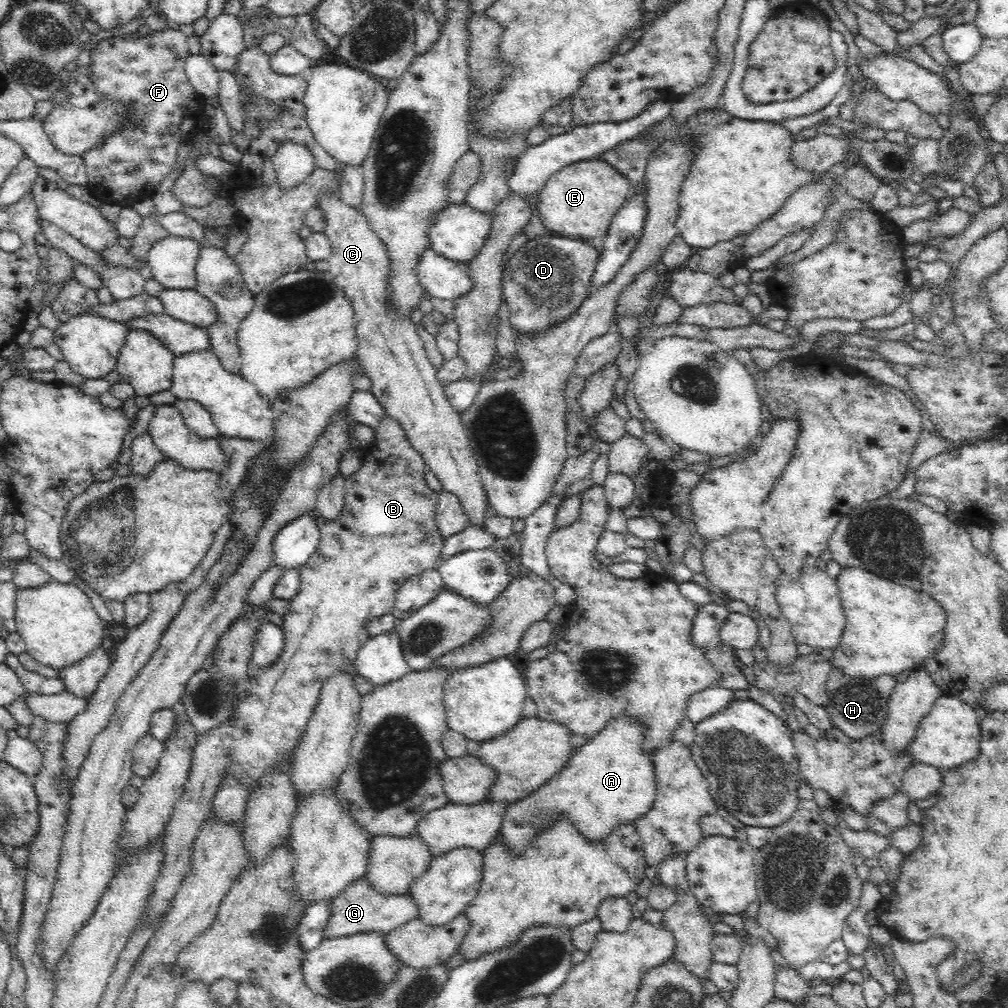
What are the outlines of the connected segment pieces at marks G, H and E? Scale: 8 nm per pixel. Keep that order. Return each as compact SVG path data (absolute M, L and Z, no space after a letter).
M364 875L363 878L349 883L332 900L324 939L350 937L356 934L365 934L370 930L382 930L387 936L397 926L402 926L405 922L417 918L418 914L418 903L411 895L406 893L382 895L379 890L375 890L375 886L371 886L367 875Z
M833 667L824 690L827 694L824 705L831 723L848 738L856 741L873 735L884 726L889 713L888 701L897 684L896 677L888 674L876 678L854 678L846 676L842 670Z
M600 158L566 165L552 174L538 194L538 210L542 224L558 232L558 236L590 240L606 236L611 220L628 198L630 181Z

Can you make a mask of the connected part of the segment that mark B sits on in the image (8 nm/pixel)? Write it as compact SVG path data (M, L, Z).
M385 416L373 430L374 446L368 454L364 454L363 467L345 478L344 509L340 518L328 522L320 514L316 516L320 543L306 564L299 567L298 594L289 601L290 608L282 616L284 646L280 656L267 668L252 665L247 670L251 685L247 697L237 708L238 717L232 727L232 746L228 751L230 766L220 774L220 778L225 780L228 774L236 776L250 793L256 790L260 776L268 766L280 762L282 754L298 747L319 700L324 680L337 671L345 670L348 662L355 662L358 650L371 637L366 631L368 622L391 613L396 594L405 580L438 566L445 539L435 522L439 494L431 490L423 478L426 466L417 457L415 448L395 418Z

